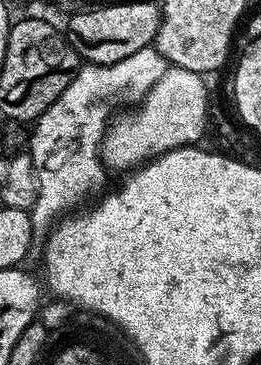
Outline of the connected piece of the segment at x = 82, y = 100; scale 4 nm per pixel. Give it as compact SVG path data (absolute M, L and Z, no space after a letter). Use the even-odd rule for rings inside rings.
M153 46L136 50L136 54L120 58L120 62L83 63L64 94L33 121L28 151L36 166L38 197L29 213L35 237L45 237L66 216L65 212L78 210L73 208L80 207L97 188L105 186L108 172L103 167L100 149L107 125L123 106L142 103L167 67L166 59Z

